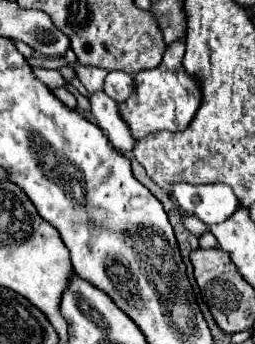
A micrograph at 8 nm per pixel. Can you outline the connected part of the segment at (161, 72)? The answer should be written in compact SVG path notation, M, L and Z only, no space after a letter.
M185 36L166 48L164 59L158 67L146 69L134 77L134 93L126 103L120 103L122 119L130 123L136 139L142 139L154 131L182 131L202 103L202 87L194 75L182 67Z

